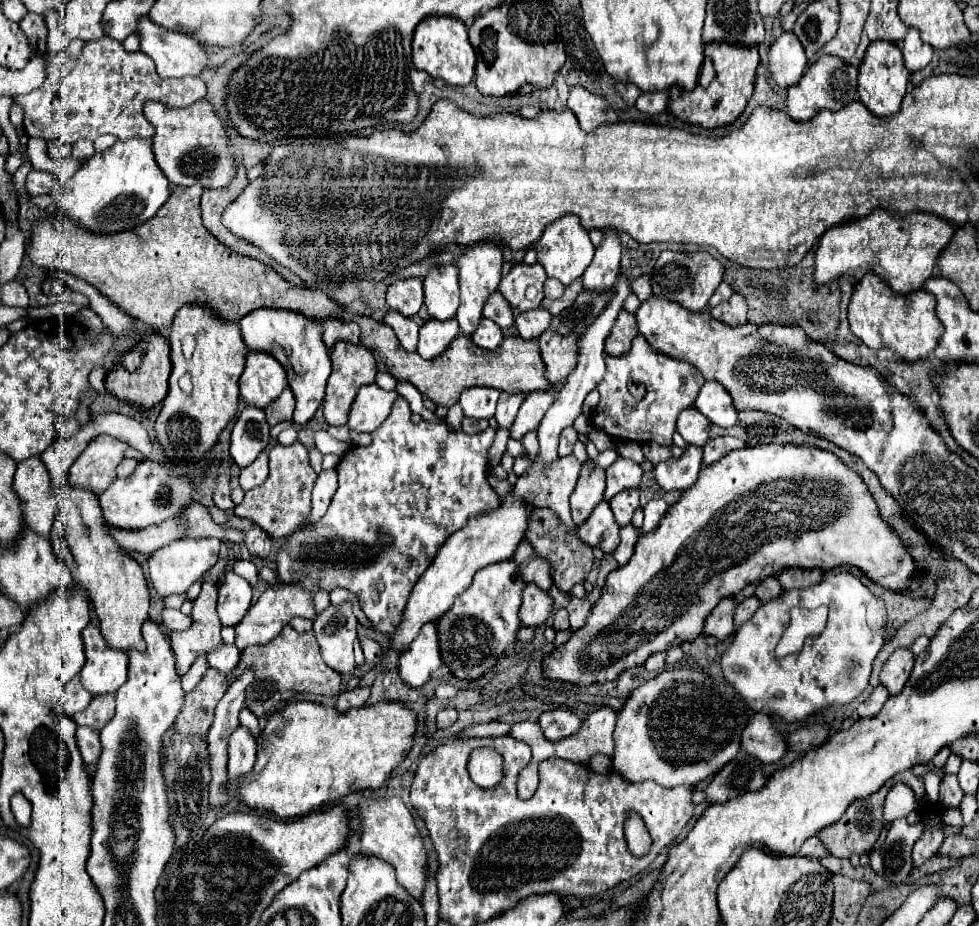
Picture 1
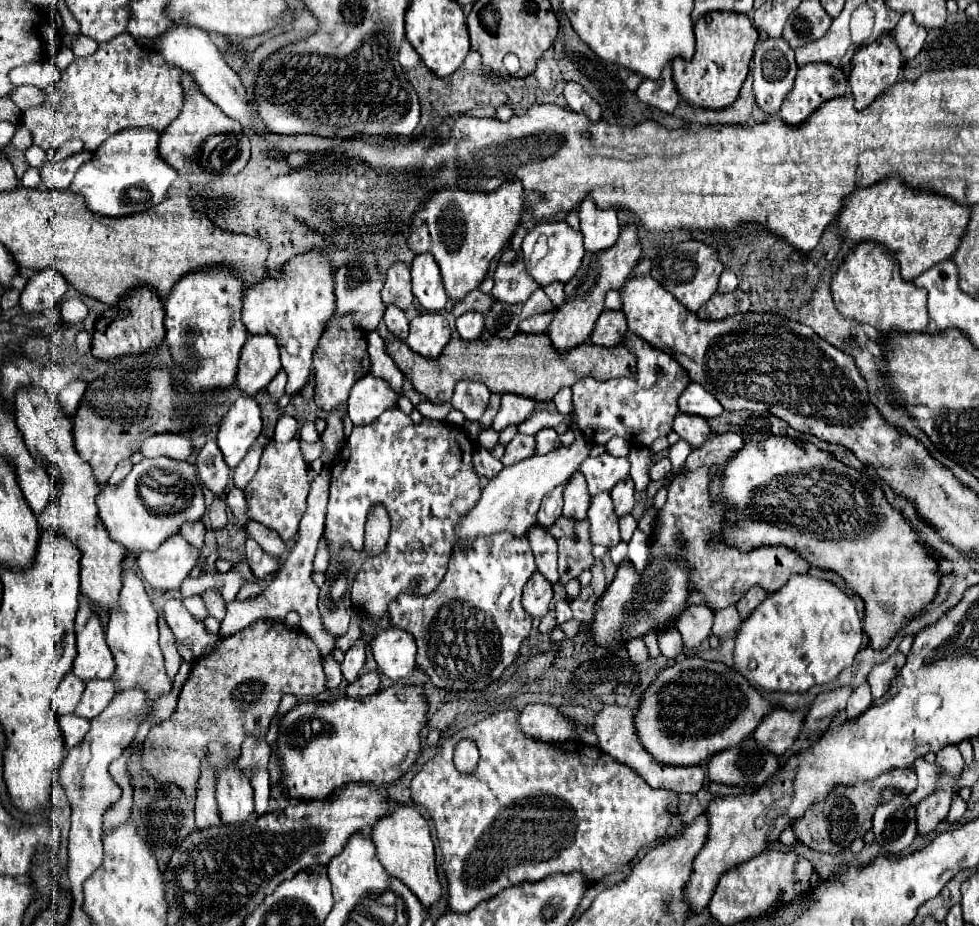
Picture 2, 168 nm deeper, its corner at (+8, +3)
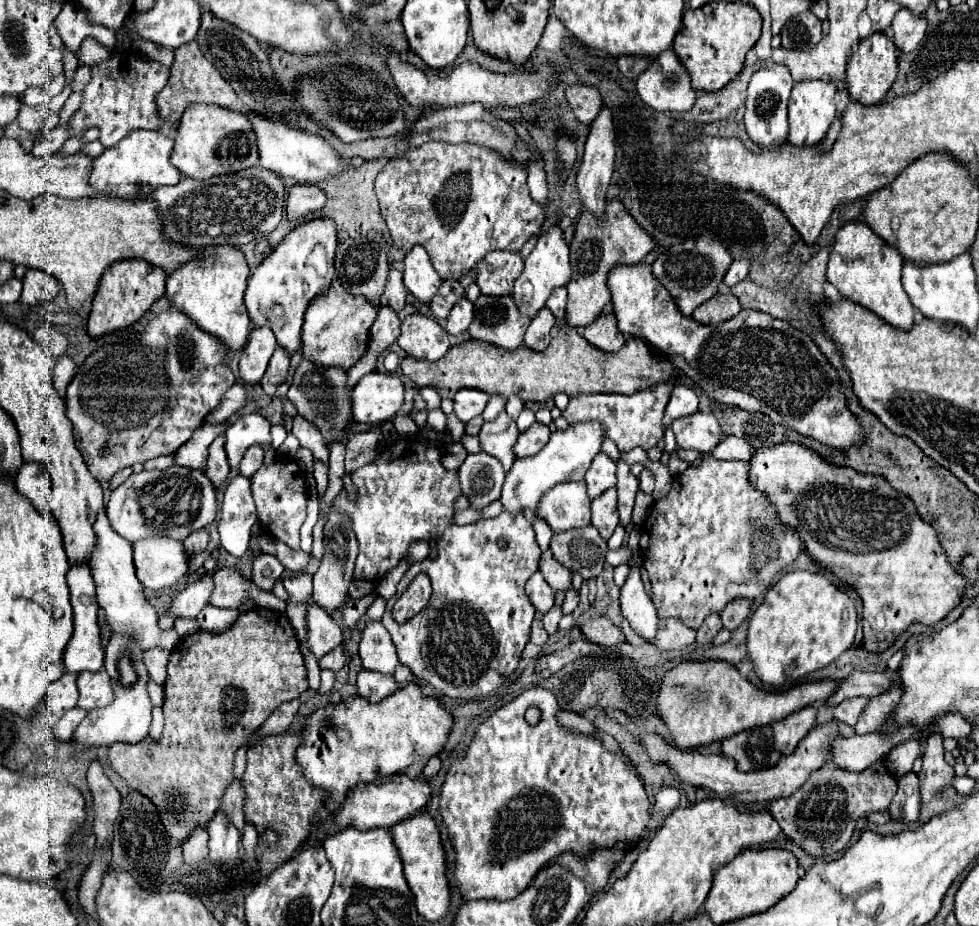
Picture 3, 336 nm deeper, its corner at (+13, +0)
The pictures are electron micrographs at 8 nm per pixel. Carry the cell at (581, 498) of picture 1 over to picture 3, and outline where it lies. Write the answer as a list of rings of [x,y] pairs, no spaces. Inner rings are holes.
[[[560,482],[538,502],[536,516],[554,532],[566,532],[590,524],[590,498],[584,482]]]

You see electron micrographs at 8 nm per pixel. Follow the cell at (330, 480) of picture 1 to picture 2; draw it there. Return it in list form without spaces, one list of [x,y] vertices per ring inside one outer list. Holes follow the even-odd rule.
[[[323,467],[321,473],[311,483],[311,491],[309,491],[309,497],[307,497],[307,511],[301,519],[299,531],[295,535],[295,545],[289,549],[287,559],[281,563],[279,571],[273,573],[271,581],[267,583],[267,587],[259,595],[249,597],[245,601],[231,601],[227,605],[227,615],[221,621],[221,633],[219,633],[221,639],[227,639],[227,637],[235,635],[237,631],[247,629],[251,623],[255,623],[259,619],[285,621],[285,615],[289,611],[295,611],[295,613],[301,615],[301,629],[309,637],[313,637],[313,641],[317,641],[317,647],[321,649],[323,657],[325,657],[325,653],[331,653],[335,649],[335,641],[329,641],[329,635],[325,633],[325,629],[321,629],[321,617],[319,617],[319,609],[317,609],[319,587],[311,579],[313,557],[317,553],[317,545],[319,545],[319,539],[323,535],[327,495],[329,495],[329,467]]]

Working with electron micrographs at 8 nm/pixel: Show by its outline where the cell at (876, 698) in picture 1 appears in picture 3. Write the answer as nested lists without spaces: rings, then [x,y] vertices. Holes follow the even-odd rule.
[[[846,698],[842,704],[838,704],[836,708],[826,708],[826,706],[820,706],[818,708],[818,722],[828,722],[830,718],[834,720],[840,720],[840,722],[846,722],[850,726],[854,726],[864,710],[864,706],[868,704],[868,700],[864,698]]]

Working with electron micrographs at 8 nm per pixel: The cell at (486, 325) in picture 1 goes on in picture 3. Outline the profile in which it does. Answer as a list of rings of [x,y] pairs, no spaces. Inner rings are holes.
[[[464,296],[464,298],[460,298],[456,304],[454,304],[454,308],[450,310],[450,314],[448,314],[448,320],[446,320],[446,332],[448,334],[454,334],[454,336],[458,336],[458,334],[462,334],[462,332],[466,332],[468,330],[468,324],[472,322],[472,302]]]

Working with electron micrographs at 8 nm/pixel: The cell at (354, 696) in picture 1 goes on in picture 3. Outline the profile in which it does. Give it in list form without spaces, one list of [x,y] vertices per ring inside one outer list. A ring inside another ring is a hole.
[[[362,670],[358,674],[358,694],[370,702],[380,702],[398,688],[394,676]]]

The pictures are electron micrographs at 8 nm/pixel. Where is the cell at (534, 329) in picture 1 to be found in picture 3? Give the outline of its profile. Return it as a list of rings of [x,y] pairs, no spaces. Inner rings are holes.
[[[542,308],[540,314],[530,322],[526,334],[524,334],[524,346],[530,350],[542,352],[550,344],[550,330],[556,324],[556,318],[548,308]]]

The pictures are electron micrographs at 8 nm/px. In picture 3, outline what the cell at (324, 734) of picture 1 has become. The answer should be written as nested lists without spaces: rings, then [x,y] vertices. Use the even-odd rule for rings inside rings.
[[[406,684],[378,704],[362,696],[350,696],[340,700],[336,708],[324,706],[308,716],[304,744],[298,748],[298,762],[312,786],[330,792],[326,808],[334,814],[358,782],[376,782],[392,774],[418,778],[426,762],[442,752],[452,724],[454,718],[444,704],[432,696],[424,696],[418,684]],[[340,724],[350,730],[348,742],[336,740],[336,726]]]

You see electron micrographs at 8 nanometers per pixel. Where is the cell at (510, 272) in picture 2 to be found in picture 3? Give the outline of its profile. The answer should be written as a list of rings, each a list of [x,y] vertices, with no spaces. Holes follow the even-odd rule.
[[[488,252],[476,264],[476,284],[482,294],[506,296],[512,294],[516,276],[520,276],[524,260],[518,252]]]

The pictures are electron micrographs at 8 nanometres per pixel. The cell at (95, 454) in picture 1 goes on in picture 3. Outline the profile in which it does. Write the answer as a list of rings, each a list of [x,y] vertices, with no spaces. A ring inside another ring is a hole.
[[[176,306],[154,316],[138,334],[116,344],[104,344],[78,366],[66,388],[66,416],[72,422],[76,448],[96,480],[110,480],[116,472],[144,464],[146,460],[176,454],[176,450],[204,424],[206,416],[220,406],[224,392],[236,382],[226,358],[224,344],[196,326]]]

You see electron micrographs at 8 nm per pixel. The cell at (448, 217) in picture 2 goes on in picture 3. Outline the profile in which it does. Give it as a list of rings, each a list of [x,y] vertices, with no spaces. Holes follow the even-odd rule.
[[[426,142],[422,144],[420,148],[410,148],[406,154],[402,156],[392,156],[388,160],[388,164],[382,168],[382,172],[376,176],[376,196],[380,200],[380,210],[382,210],[382,216],[386,220],[386,226],[394,238],[394,244],[398,248],[404,248],[406,252],[414,246],[414,244],[420,244],[426,248],[436,272],[440,274],[442,280],[458,280],[460,276],[464,276],[466,272],[470,272],[478,260],[484,258],[486,252],[492,252],[492,250],[510,250],[510,252],[518,252],[526,240],[530,240],[532,236],[536,236],[540,232],[540,226],[544,222],[544,210],[538,202],[534,202],[530,198],[530,190],[528,190],[528,184],[526,184],[526,178],[528,178],[528,168],[524,164],[518,164],[514,160],[508,160],[504,158],[500,152],[492,150],[492,148],[486,148],[486,146],[478,146],[478,144],[446,144],[446,142]]]

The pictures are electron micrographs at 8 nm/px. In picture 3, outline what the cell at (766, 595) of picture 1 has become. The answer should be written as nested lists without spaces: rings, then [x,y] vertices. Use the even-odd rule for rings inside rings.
[[[736,598],[730,604],[726,604],[726,608],[720,612],[724,628],[736,630],[746,620],[746,616],[750,614],[750,608],[752,608],[752,602],[746,598]]]

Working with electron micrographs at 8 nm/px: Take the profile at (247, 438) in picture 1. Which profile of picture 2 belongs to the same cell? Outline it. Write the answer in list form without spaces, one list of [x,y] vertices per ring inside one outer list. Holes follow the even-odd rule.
[[[239,397],[221,419],[217,433],[219,449],[225,457],[225,463],[235,469],[245,457],[247,449],[255,443],[261,433],[261,413],[253,397]]]

